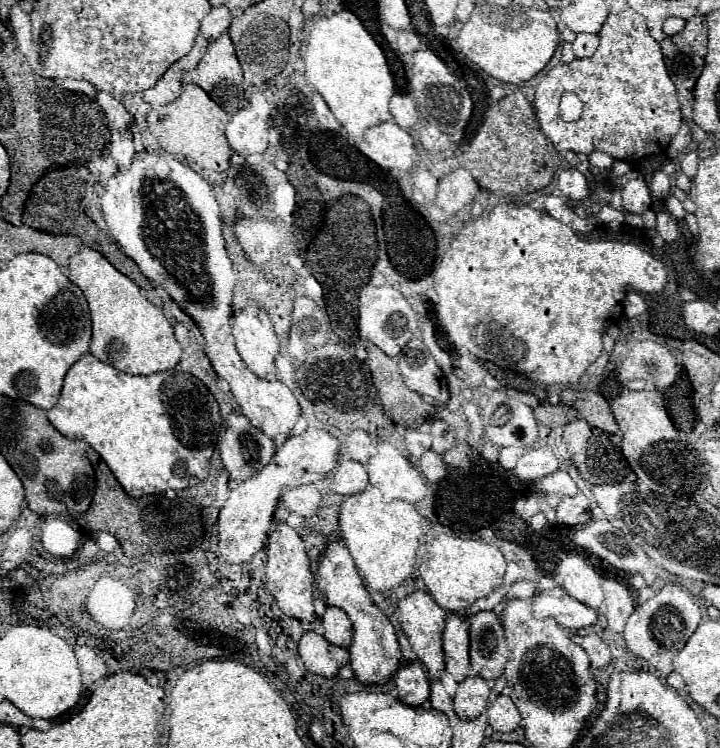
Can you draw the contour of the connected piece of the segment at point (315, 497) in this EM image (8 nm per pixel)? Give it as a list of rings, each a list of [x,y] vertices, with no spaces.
[[[308,484],[308,486],[300,486],[300,488],[284,492],[282,502],[292,514],[314,516],[322,504],[322,496],[314,484]]]

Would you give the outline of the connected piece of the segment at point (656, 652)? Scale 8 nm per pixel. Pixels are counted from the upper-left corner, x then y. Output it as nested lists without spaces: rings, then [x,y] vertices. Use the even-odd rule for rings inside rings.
[[[666,584],[648,602],[640,604],[632,612],[624,628],[624,640],[626,640],[626,646],[636,656],[650,662],[656,668],[656,672],[662,678],[666,678],[674,670],[672,666],[674,654],[682,650],[682,646],[688,642],[688,638],[694,634],[694,630],[702,622],[702,618],[704,616],[702,616],[700,604],[692,592],[688,592],[686,588],[678,584]]]

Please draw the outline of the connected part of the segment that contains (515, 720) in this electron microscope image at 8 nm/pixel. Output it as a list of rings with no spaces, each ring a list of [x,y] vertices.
[[[500,694],[486,710],[488,724],[498,732],[510,732],[520,724],[520,714],[508,694]]]

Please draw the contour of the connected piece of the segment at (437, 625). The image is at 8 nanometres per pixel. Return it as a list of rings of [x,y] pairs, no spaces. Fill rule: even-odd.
[[[414,592],[400,600],[396,608],[396,618],[400,622],[402,632],[406,634],[414,654],[426,666],[430,678],[438,678],[444,672],[444,652],[442,652],[442,630],[446,622],[446,612],[436,604],[436,600],[428,592]]]

